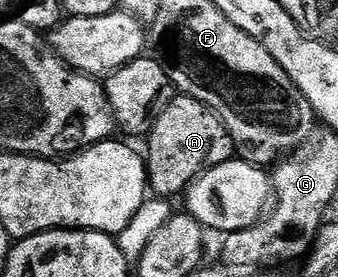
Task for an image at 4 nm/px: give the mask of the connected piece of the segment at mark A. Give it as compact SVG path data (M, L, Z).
M177 94L170 101L170 105L152 126L147 139L148 185L160 197L183 196L198 176L230 161L236 155L236 145L226 125L206 104L189 95Z

